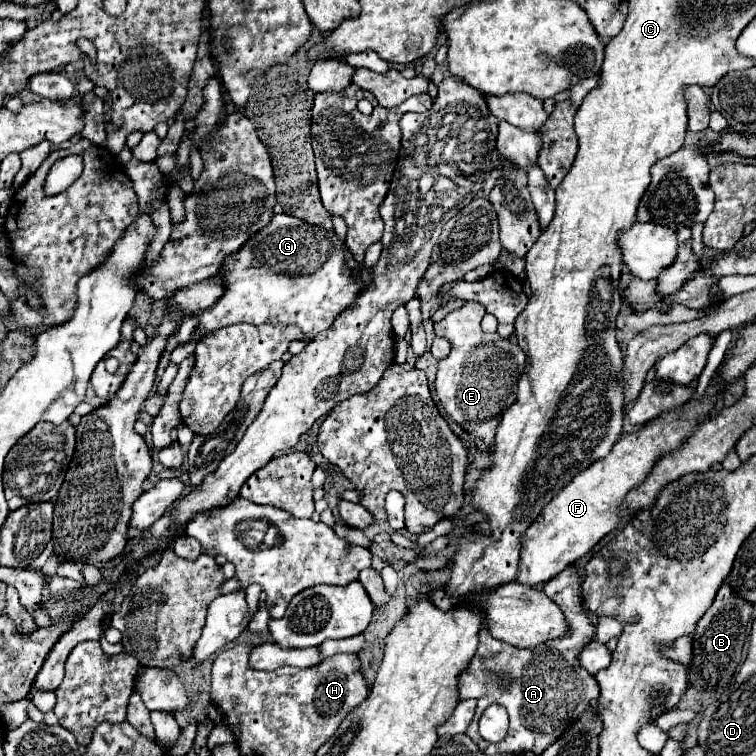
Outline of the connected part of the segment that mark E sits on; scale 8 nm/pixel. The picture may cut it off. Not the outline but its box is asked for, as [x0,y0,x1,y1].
[435,301,527,449]

